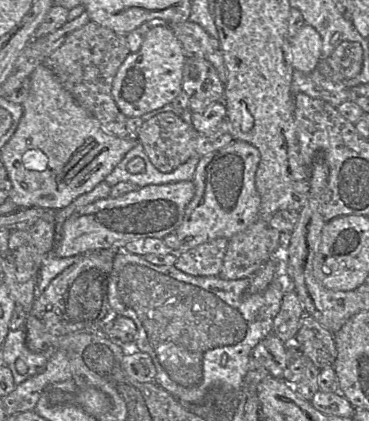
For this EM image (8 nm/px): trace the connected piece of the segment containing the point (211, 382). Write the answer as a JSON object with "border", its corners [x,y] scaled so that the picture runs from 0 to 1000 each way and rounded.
{"border":[[[320,591],[306,618],[306,634],[295,653],[293,670],[293,720],[295,732],[306,734],[320,748],[358,758],[369,770],[369,793],[363,800],[366,822],[382,836],[401,838],[423,872],[417,905],[463,933],[485,955],[545,957],[561,933],[580,919],[596,919],[618,929],[648,931],[653,926],[659,898],[669,884],[678,843],[688,824],[737,786],[740,760],[753,746],[764,708],[783,686],[780,675],[762,656],[762,646],[737,665],[724,684],[702,696],[678,698],[669,694],[678,660],[640,665],[612,665],[588,656],[520,656],[482,641],[472,629],[428,632],[390,615],[388,608],[358,603],[336,591]]]}

